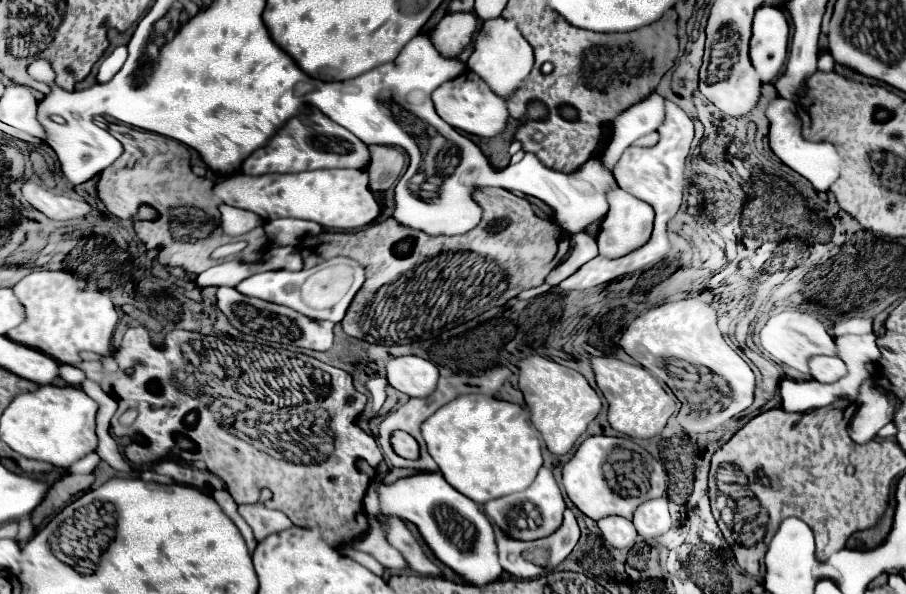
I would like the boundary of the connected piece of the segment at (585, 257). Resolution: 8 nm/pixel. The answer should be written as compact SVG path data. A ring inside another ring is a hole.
M578 232L576 236L570 238L570 250L564 256L564 260L548 274L546 282L550 286L558 286L562 280L566 280L568 276L572 276L572 272L576 272L576 268L584 266L588 260L598 256L598 246L596 240L592 236L588 236L586 232Z

